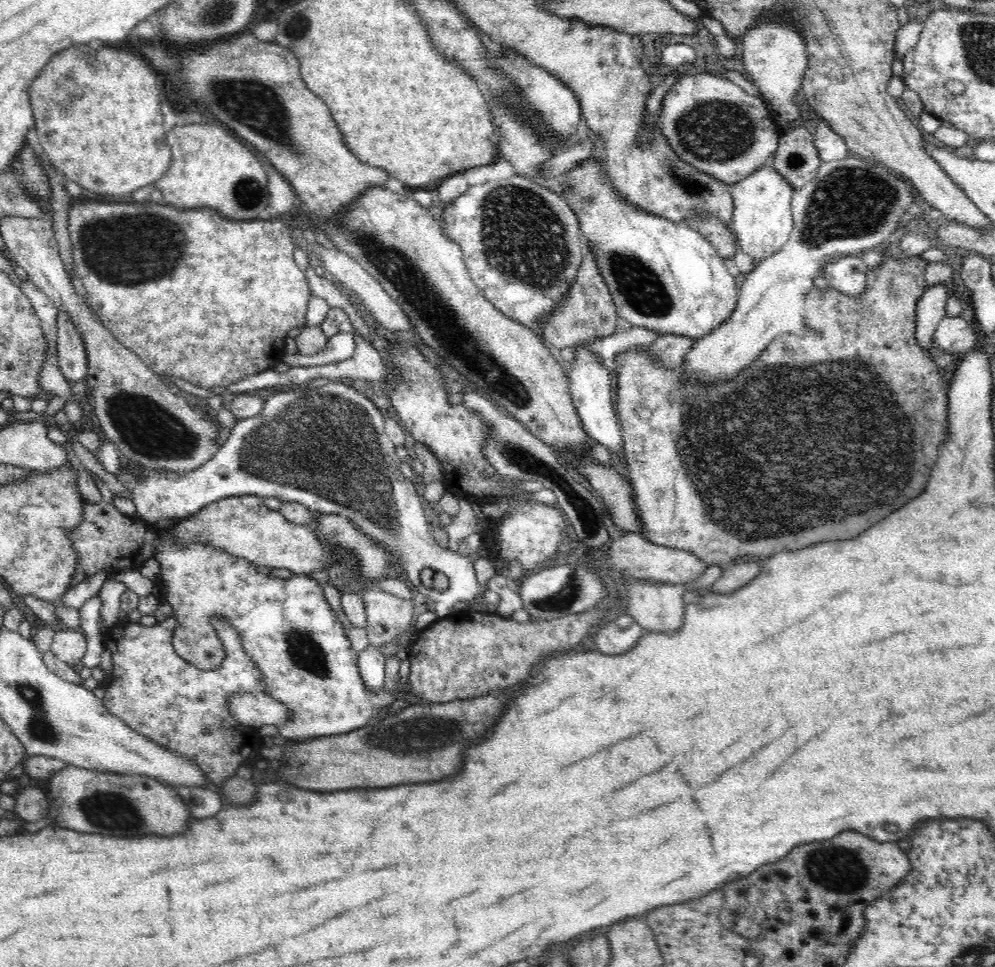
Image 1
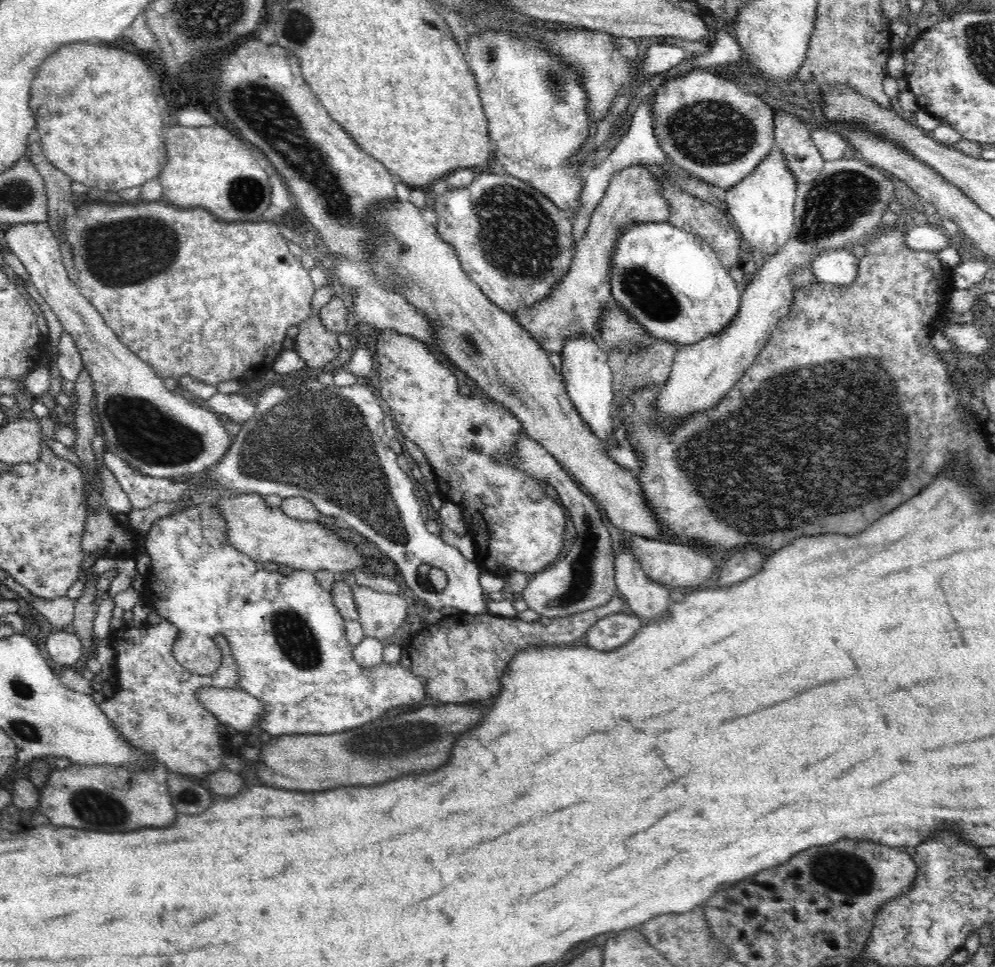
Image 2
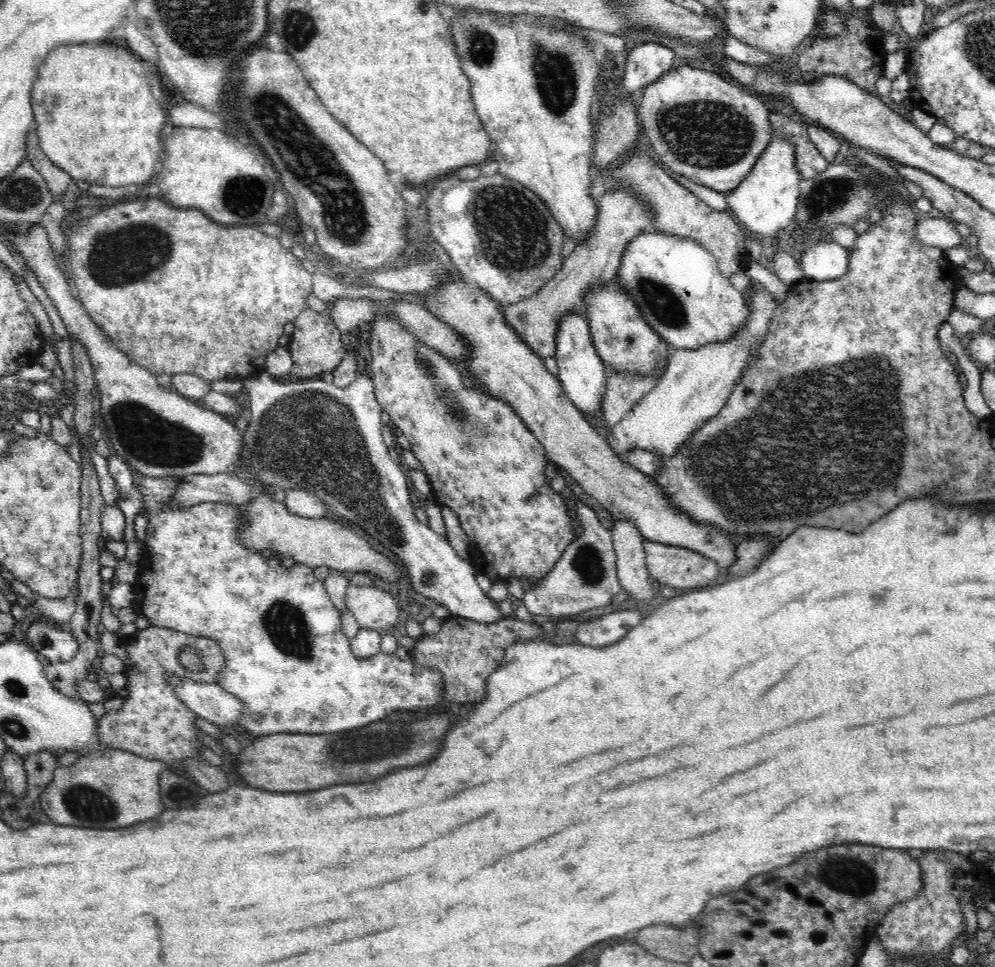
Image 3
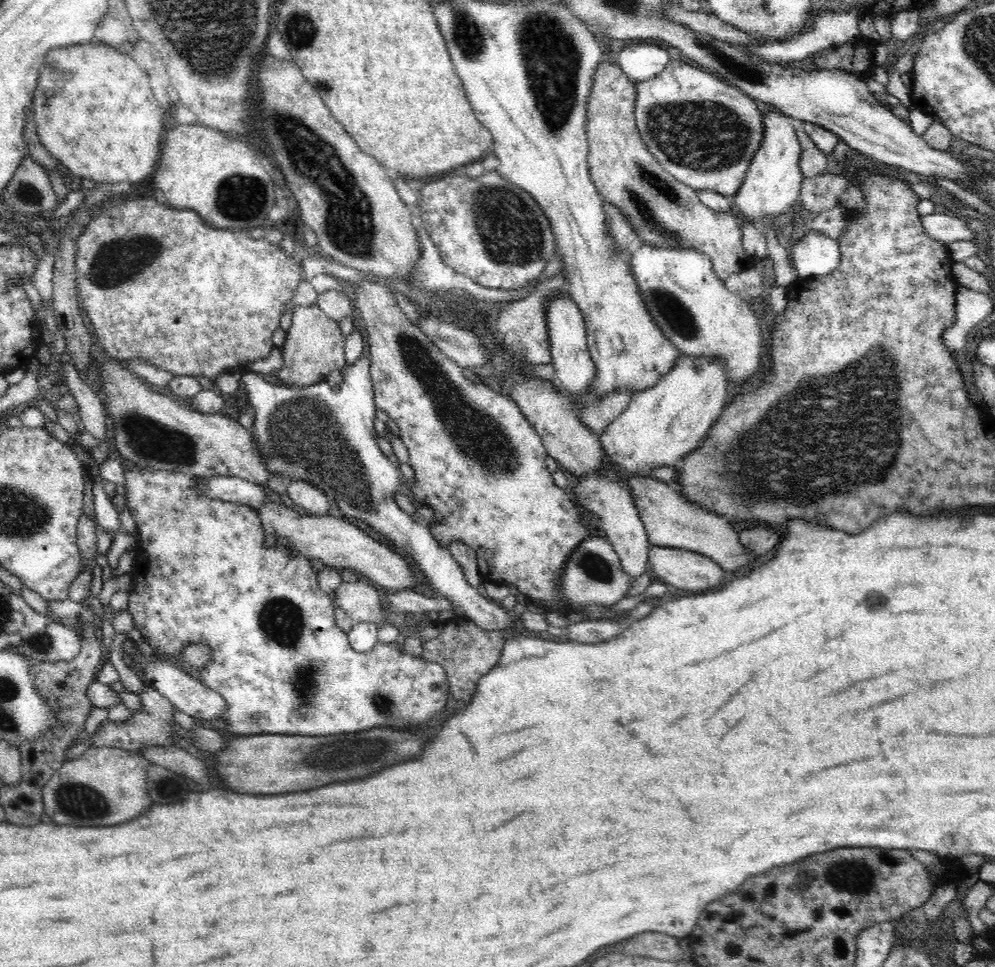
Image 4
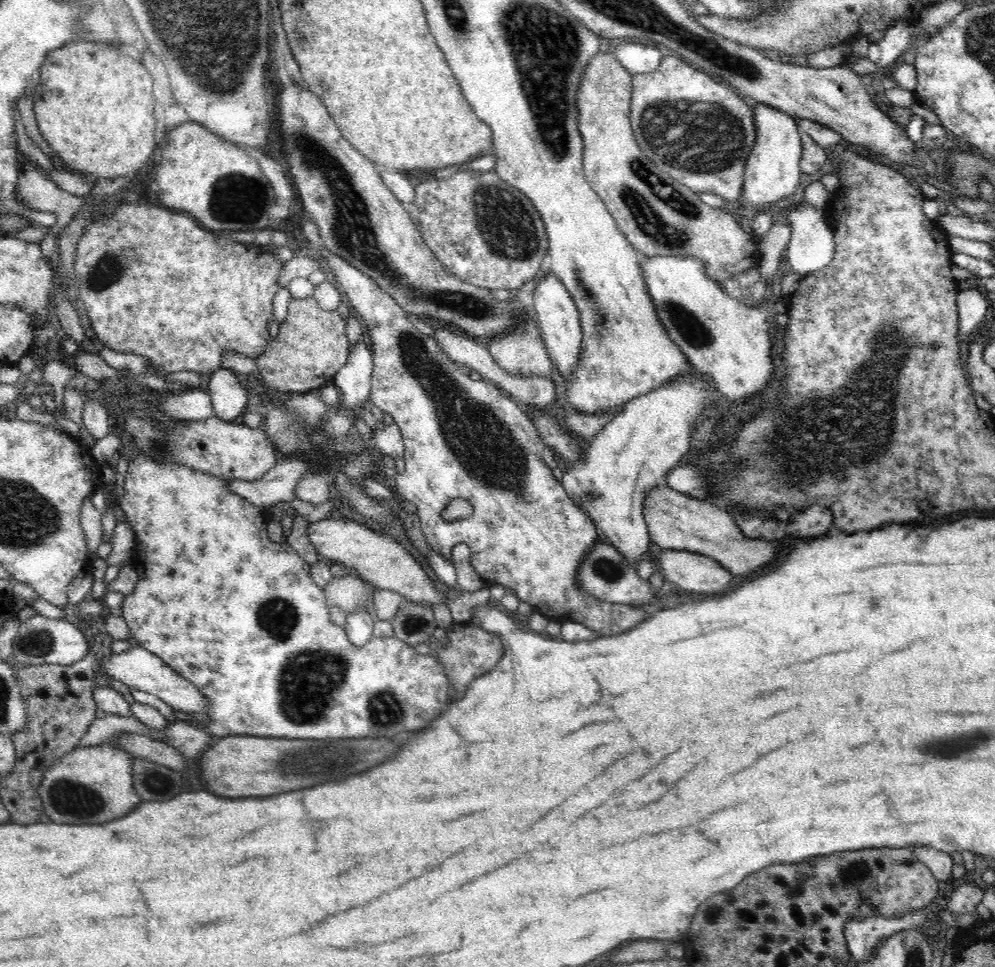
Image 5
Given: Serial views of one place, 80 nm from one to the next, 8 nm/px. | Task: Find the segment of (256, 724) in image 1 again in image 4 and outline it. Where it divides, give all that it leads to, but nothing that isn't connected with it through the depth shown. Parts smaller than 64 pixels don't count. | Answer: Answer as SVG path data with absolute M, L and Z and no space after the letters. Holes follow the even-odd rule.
M143 654L130 655L130 657L132 657L133 661L130 668L138 672L144 686L148 685L162 693L176 707L176 710L186 712L186 714L195 718L204 718L204 720L218 720L218 718L224 716L224 712L228 708L226 699L220 696L220 693L204 685L202 681L198 681L188 673L180 671L170 663L162 662L161 660L147 660Z

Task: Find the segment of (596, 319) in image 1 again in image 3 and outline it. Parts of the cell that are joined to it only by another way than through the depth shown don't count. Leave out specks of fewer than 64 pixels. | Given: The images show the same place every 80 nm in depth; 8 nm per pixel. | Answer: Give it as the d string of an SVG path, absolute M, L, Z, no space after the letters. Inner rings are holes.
M630 188L608 189L597 199L597 205L598 214L594 226L587 237L576 245L560 272L554 274L552 280L530 298L516 304L502 306L508 325L542 360L546 357L554 357L556 354L556 330L562 316L575 311L576 314L586 317L586 303L584 303L586 295L584 294L592 286L606 284L617 276L626 245L638 233L648 230L656 218L654 207L640 201Z

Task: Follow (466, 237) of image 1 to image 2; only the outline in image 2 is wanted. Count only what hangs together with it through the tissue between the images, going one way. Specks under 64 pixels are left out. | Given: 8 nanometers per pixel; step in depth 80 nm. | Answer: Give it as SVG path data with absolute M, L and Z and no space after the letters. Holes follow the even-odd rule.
M484 171L482 176L476 178L467 188L446 190L444 194L437 195L435 199L434 208L437 214L436 231L438 231L438 235L456 249L460 265L464 267L468 278L475 282L496 306L499 306L513 317L520 308L532 308L540 300L548 298L550 292L554 290L554 286L568 274L576 249L576 244L574 244L574 239L572 239L572 230L574 230L575 222L574 213L568 207L560 209L552 199L548 199L542 192L536 192L536 188L533 188L530 184L508 176L508 174L498 176L495 172Z

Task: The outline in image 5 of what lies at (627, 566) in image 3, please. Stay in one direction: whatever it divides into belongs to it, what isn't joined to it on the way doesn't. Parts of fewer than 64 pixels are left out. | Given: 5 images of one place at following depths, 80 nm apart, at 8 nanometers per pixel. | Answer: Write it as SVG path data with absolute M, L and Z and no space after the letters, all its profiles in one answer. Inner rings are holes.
M698 371L682 373L674 378L674 382L666 382L658 390L630 400L624 405L624 410L593 438L584 459L563 466L561 483L566 493L588 514L603 539L623 554L632 566L638 566L638 562L647 557L651 543L643 513L645 494L653 486L661 484L665 474L688 454L692 442L692 427L703 420L707 406L713 401L721 401L716 390L717 387L708 375Z

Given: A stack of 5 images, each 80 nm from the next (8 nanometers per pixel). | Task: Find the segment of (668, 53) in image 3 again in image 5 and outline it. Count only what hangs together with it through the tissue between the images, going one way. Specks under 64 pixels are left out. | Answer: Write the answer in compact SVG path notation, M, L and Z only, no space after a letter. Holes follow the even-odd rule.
M624 43L616 47L614 55L633 77L636 74L646 74L656 70L663 56L656 47Z

